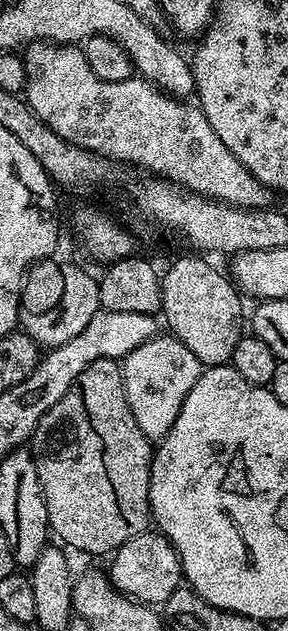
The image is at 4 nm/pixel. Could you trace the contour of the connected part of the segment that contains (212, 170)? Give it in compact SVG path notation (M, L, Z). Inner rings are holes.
M37 40L34 44L25 46L24 60L26 62L26 87L24 90L26 104L29 105L31 111L43 123L48 127L52 127L52 131L56 131L56 135L60 135L68 143L78 145L81 149L88 149L91 153L96 153L98 156L107 158L114 163L117 163L117 161L127 161L130 165L139 165L142 171L145 171L147 174L165 177L166 180L173 181L175 185L181 185L192 193L199 193L201 197L221 201L226 205L262 207L267 204L267 190L242 166L240 159L236 159L236 155L232 155L232 151L228 151L228 147L224 147L224 143L220 143L220 135L216 135L216 131L212 131L212 123L208 123L208 119L202 114L202 110L197 104L191 103L191 105L186 105L190 103L159 89L151 81L147 81L145 77L131 75L128 79L120 79L119 81L100 79L100 75L96 75L96 71L92 71L92 67L88 67L88 59L85 52L74 43L55 43L52 41Z

